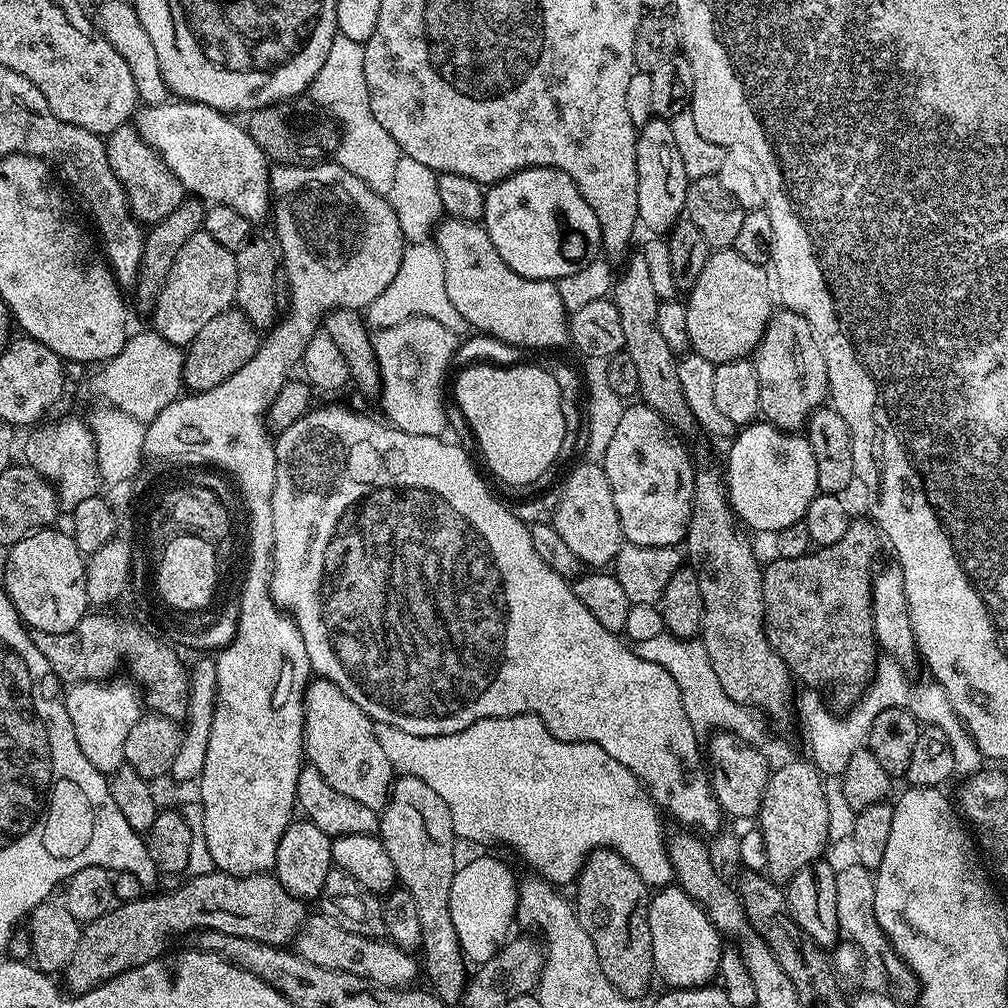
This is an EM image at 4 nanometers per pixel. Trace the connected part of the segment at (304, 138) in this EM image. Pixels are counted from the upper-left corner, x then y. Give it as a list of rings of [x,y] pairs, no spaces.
[[[293,98],[282,100],[279,104],[267,104],[265,108],[259,108],[257,112],[251,113],[247,117],[246,127],[250,138],[258,142],[258,146],[268,157],[269,161],[280,166],[307,166],[309,164],[319,164],[325,159],[327,154],[335,153],[338,143],[338,125],[323,108],[317,106],[311,98]]]

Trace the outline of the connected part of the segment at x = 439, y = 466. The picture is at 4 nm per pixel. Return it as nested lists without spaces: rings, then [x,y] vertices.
[[[328,404],[325,408],[313,407],[305,416],[298,418],[298,422],[279,429],[274,440],[272,597],[298,626],[302,642],[306,642],[306,654],[312,663],[313,673],[334,682],[334,686],[338,686],[338,690],[342,690],[342,694],[346,694],[350,702],[358,705],[376,724],[398,726],[398,730],[406,730],[406,734],[415,736],[454,734],[488,716],[537,716],[554,738],[565,740],[568,744],[596,744],[606,750],[614,762],[622,762],[622,766],[626,766],[626,770],[630,770],[647,788],[657,809],[665,813],[668,811],[680,823],[677,825],[700,834],[719,833],[722,813],[712,795],[712,781],[702,759],[702,748],[696,745],[698,733],[690,718],[686,718],[686,706],[682,706],[678,682],[674,682],[674,678],[670,678],[658,662],[638,658],[636,651],[619,635],[606,630],[575,596],[573,585],[565,577],[554,574],[554,570],[538,558],[529,525],[519,520],[511,507],[507,503],[504,505],[488,489],[487,482],[480,477],[471,458],[458,445],[447,444],[446,439],[439,436],[418,437],[384,424],[352,408]]]

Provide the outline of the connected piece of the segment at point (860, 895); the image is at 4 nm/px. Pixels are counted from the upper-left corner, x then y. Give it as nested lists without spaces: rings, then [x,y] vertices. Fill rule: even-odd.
[[[855,862],[847,863],[836,874],[835,890],[837,891],[837,914],[841,935],[852,943],[860,954],[874,968],[880,968],[886,978],[884,986],[887,995],[891,996],[899,1005],[915,1003],[920,997],[920,983],[917,976],[904,960],[892,948],[888,936],[882,931],[874,915],[874,886],[873,873],[866,867]]]

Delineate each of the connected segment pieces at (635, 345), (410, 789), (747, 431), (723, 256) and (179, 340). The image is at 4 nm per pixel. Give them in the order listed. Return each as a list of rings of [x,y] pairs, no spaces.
[[[633,251],[627,260],[628,265],[621,272],[619,269],[615,277],[610,299],[614,306],[618,306],[618,318],[622,322],[624,351],[630,354],[634,367],[638,370],[638,386],[640,387],[638,396],[639,399],[644,399],[641,401],[655,410],[677,433],[685,434],[684,432],[694,428],[696,419],[690,406],[686,406],[686,398],[682,394],[682,382],[678,382],[677,353],[670,350],[670,346],[658,331],[658,306],[661,298],[654,292],[649,267],[646,266],[642,252]]]
[[[400,776],[392,785],[388,798],[388,804],[380,812],[379,838],[386,846],[386,854],[390,854],[390,862],[394,862],[396,879],[408,891],[408,897],[414,902],[414,910],[418,910],[418,924],[422,926],[422,968],[428,971],[432,979],[431,987],[435,995],[445,1002],[459,1001],[466,991],[466,985],[470,980],[469,969],[464,969],[466,959],[460,948],[457,931],[454,930],[453,919],[450,918],[450,890],[458,869],[456,862],[456,844],[458,837],[452,819],[450,818],[450,806],[413,776]]]
[[[753,422],[741,427],[732,442],[726,467],[726,491],[737,517],[753,533],[775,534],[786,526],[801,523],[810,502],[818,495],[818,466],[814,466],[814,450],[807,439],[767,422]]]
[[[733,248],[713,251],[686,298],[686,328],[689,331],[691,351],[715,365],[749,357],[763,340],[766,324],[774,314],[768,288],[770,292],[770,276],[763,265],[749,262]]]
[[[203,230],[195,232],[178,250],[178,258],[174,258],[174,266],[170,266],[170,274],[164,280],[160,295],[156,298],[154,328],[161,338],[179,346],[191,344],[198,330],[210,322],[210,318],[218,318],[218,314],[229,311],[236,304],[236,257],[233,249],[218,246],[210,234]]]

